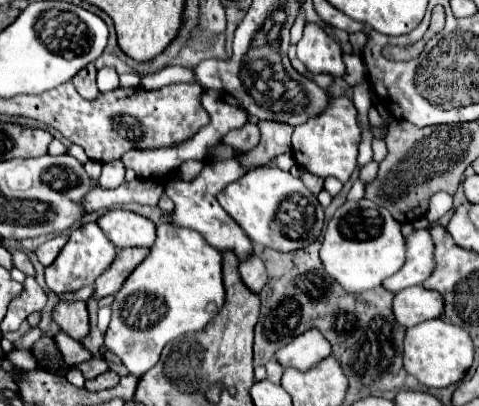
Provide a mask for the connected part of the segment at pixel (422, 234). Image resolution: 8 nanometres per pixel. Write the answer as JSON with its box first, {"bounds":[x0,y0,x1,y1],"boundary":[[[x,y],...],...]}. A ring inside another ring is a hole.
{"bounds":[382,229,434,293],"boundary":[[[414,229],[406,237],[406,263],[400,271],[388,277],[382,285],[398,293],[406,287],[422,285],[434,271],[434,241],[428,229]]]}

